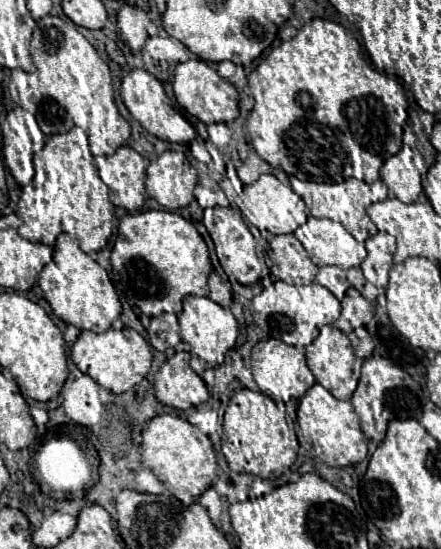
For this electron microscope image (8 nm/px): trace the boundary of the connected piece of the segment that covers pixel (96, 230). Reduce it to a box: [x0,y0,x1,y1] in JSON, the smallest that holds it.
[17,110,114,254]

